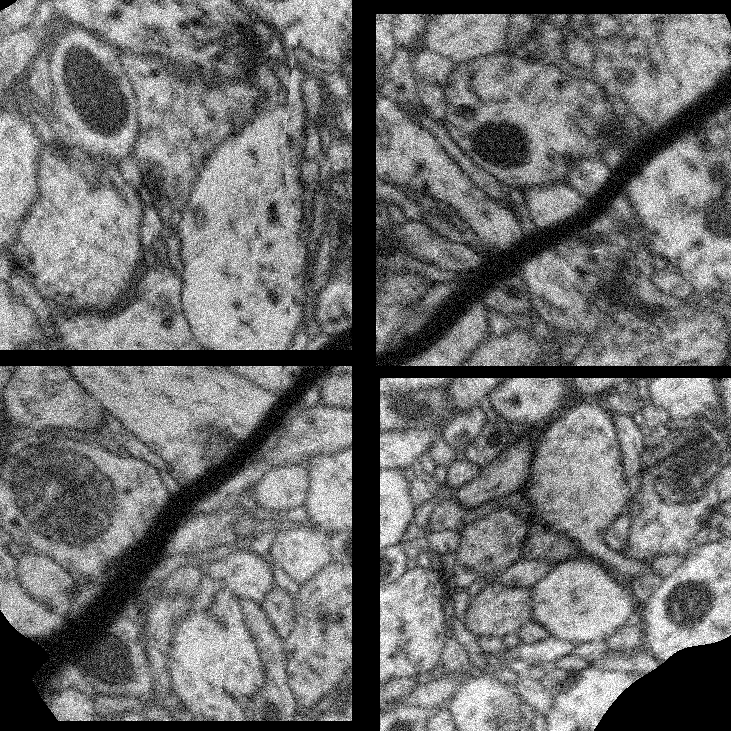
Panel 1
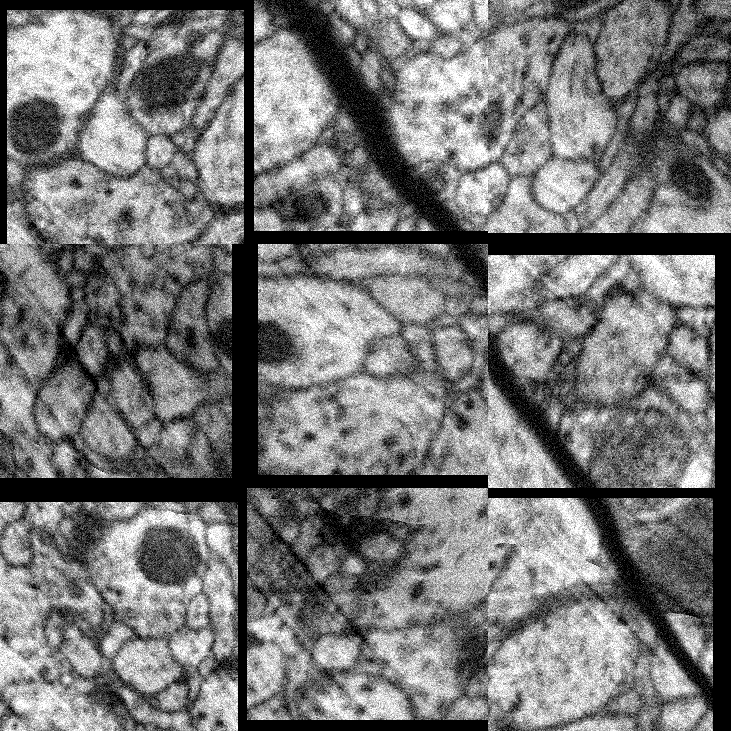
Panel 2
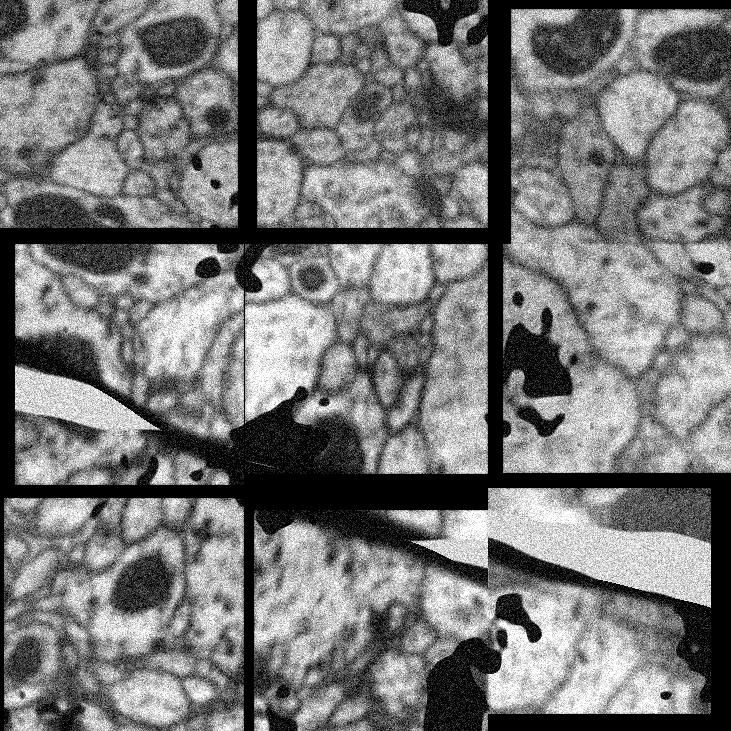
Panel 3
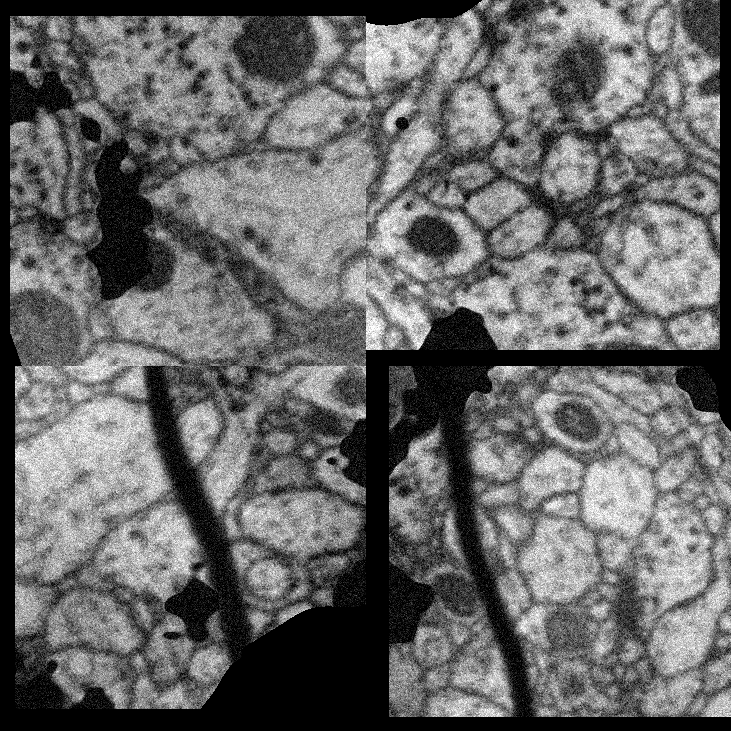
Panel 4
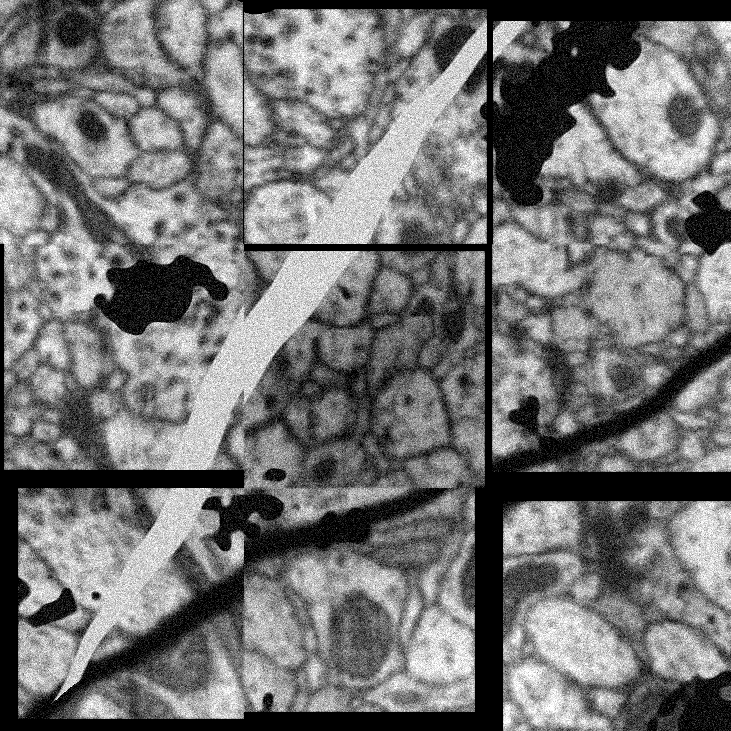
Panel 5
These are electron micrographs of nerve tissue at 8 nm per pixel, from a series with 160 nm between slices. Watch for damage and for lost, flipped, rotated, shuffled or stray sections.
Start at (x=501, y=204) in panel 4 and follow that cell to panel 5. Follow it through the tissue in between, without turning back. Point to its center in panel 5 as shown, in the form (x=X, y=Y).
(x=154, y=131)

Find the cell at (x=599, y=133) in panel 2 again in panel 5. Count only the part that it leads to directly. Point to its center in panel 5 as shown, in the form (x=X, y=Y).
(x=676, y=654)

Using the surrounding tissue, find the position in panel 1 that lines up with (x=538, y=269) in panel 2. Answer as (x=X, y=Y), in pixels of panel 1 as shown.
(x=200, y=546)

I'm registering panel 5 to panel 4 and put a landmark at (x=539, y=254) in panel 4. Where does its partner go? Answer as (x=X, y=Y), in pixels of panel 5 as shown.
(x=204, y=187)

